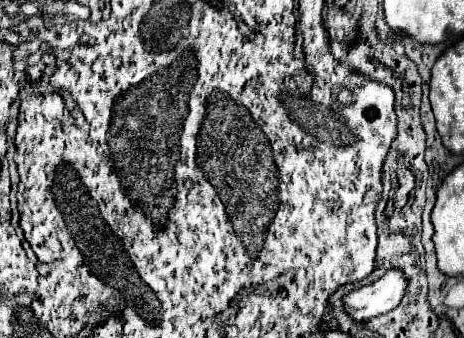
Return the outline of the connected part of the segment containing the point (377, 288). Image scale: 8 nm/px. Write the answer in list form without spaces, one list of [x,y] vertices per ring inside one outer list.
[[[402,269],[386,271],[376,283],[364,285],[344,297],[344,307],[354,321],[370,321],[396,309],[406,295],[408,281]]]

